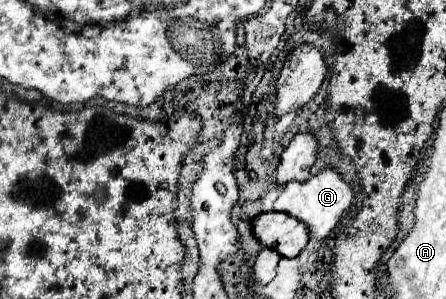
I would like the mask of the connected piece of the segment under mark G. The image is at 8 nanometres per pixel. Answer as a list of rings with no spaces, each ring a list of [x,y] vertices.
[[[325,168],[319,174],[311,176],[307,182],[287,182],[281,194],[277,196],[273,210],[287,212],[297,220],[305,222],[311,230],[311,238],[325,238],[341,220],[341,216],[349,210],[353,200],[351,186],[343,180],[343,176],[335,168]]]

